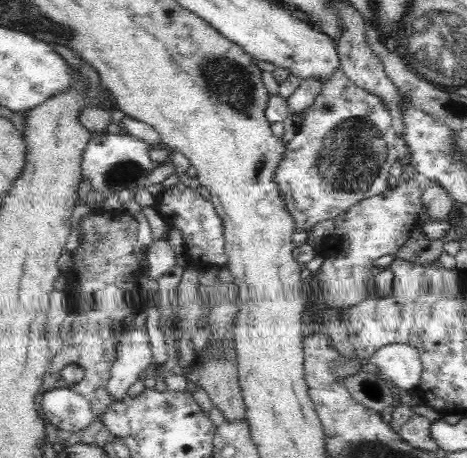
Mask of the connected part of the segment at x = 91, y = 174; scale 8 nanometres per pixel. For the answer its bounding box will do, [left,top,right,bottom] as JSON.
[81,132,155,196]

